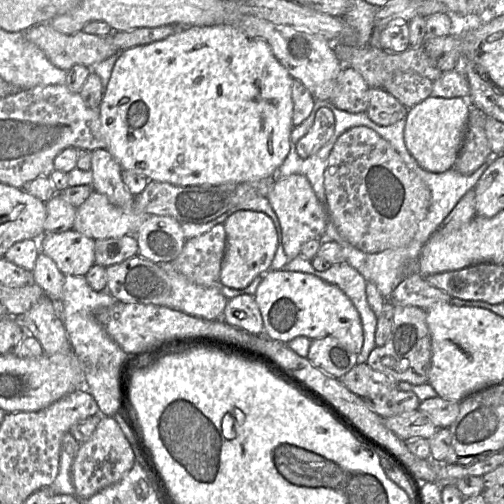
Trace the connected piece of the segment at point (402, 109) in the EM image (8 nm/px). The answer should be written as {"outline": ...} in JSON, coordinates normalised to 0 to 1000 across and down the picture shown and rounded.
{"outline":[[[732,175],[730,234],[754,250],[772,250],[804,236],[810,216],[784,192],[754,175]]]}

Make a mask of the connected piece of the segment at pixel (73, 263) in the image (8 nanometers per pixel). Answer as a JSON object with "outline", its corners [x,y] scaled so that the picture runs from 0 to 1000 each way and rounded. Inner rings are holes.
{"outline":[[[147,454],[87,462],[75,482],[79,500],[99,510],[129,548],[169,548],[188,524],[188,476]]]}

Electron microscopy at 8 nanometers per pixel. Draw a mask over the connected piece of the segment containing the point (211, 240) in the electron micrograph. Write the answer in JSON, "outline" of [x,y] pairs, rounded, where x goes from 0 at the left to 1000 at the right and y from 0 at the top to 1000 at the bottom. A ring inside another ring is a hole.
{"outline":[[[433,444],[407,464],[371,474],[361,500],[341,518],[341,526],[391,565],[437,565],[435,550],[446,494],[446,452],[442,444]]]}

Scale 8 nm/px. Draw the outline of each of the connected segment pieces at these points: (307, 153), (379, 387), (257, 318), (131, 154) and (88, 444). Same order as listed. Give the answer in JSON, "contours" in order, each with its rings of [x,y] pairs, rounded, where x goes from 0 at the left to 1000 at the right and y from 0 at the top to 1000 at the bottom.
{"contours":[[[[633,216],[617,256],[587,288],[591,308],[607,315],[631,302],[657,274],[663,246],[661,224],[649,216]]],[[[726,720],[706,722],[673,754],[692,776],[712,788],[748,786],[790,772],[788,758],[736,732]]],[[[482,583],[454,593],[440,633],[454,645],[492,661],[504,665],[524,661],[520,627],[500,585]]],[[[456,50],[393,52],[357,56],[351,65],[325,79],[268,91],[234,107],[236,115],[224,135],[194,218],[200,234],[200,262],[212,284],[210,296],[236,323],[242,337],[258,337],[286,347],[300,359],[329,361],[353,369],[500,361],[534,349],[550,349],[550,339],[575,296],[575,264],[581,254],[577,187],[581,157],[565,133],[546,115],[528,81],[498,75],[476,58]]],[[[202,827],[179,871],[159,879],[159,889],[141,929],[143,960],[151,978],[177,988],[232,958],[264,927],[270,903],[224,827]]]]}

